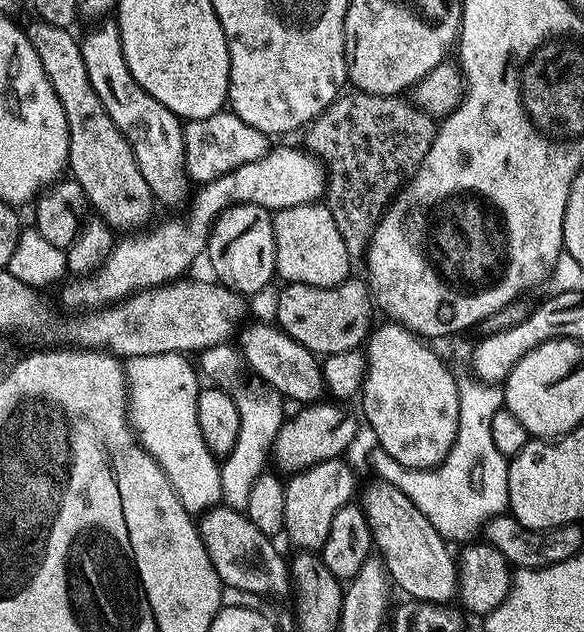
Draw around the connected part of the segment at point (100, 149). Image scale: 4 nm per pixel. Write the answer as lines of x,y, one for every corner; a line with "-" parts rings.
38,17
33,21
34,23
24,24
23,30
25,36
31,41
31,49
35,49
35,53
43,65
43,73
47,73
47,77
55,89
55,97
59,97
59,101
63,105
63,113
67,117
67,125
69,126
69,162
67,167
72,178
76,179
79,185
83,185
83,193
88,206
94,207
97,210
94,212
104,219
110,227
137,229
148,224
150,222
150,220
148,221
149,214
152,213
153,207
155,208
153,194
147,181
143,181
143,173
139,173
131,145
125,140
123,133
119,133
115,121
111,121
111,117
107,117
107,109
103,109
103,101
99,101
95,89
91,89
91,77
87,77
87,65
83,65
83,53
78,36
76,34
73,36
72,30
56,27

